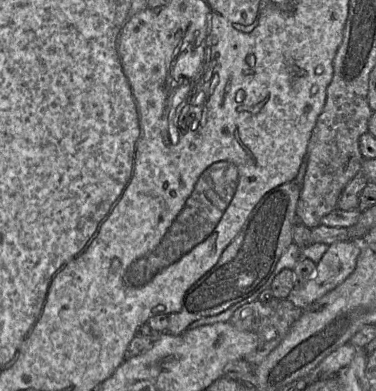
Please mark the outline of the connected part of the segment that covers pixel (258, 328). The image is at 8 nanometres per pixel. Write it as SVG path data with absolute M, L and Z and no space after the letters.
M273 298L268 302L257 299L236 310L229 322L262 338L259 347L244 359L254 367L259 365L280 344L302 310L287 298Z

